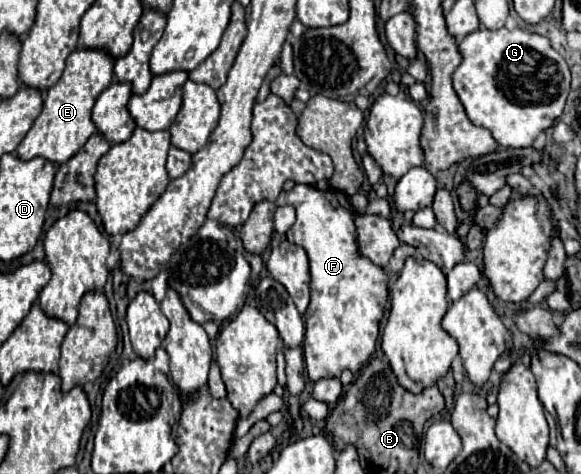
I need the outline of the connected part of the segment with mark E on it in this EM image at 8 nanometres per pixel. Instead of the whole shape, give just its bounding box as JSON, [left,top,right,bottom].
[17,50,113,166]

